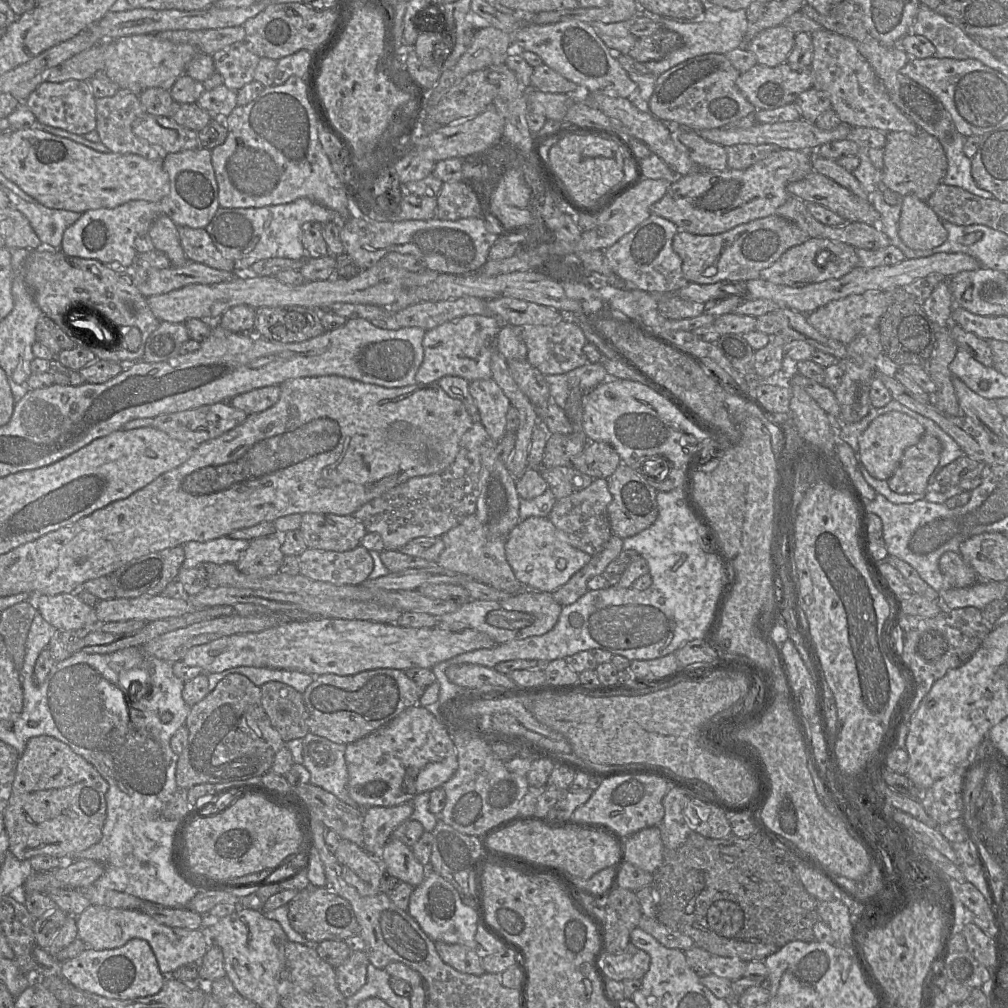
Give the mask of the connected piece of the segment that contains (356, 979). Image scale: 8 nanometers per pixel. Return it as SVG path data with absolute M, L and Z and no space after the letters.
M352 951L342 965L335 968L338 989L347 999L366 983L369 959L365 951Z

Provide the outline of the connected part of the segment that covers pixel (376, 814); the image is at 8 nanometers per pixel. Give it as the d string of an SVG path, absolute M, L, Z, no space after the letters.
M406 802L397 806L372 806L363 809L363 847L366 852L381 859L384 845L394 830L411 818L413 804Z

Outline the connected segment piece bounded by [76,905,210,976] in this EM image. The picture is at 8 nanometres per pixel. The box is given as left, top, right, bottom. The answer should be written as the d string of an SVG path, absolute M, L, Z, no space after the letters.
M90 905L76 917L77 935L87 948L94 950L115 949L122 947L129 940L145 940L151 947L161 973L165 976L181 966L199 963L210 947L207 934L203 929L189 930L168 927L158 923L140 910L124 910Z

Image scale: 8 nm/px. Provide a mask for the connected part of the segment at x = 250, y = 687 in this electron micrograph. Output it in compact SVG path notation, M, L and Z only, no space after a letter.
M233 673L223 678L200 702L191 707L186 719L188 742L178 757L176 783L178 787L190 789L204 784L244 784L253 777L262 777L271 770L277 752L285 745L273 727L261 703L261 688L246 676Z

